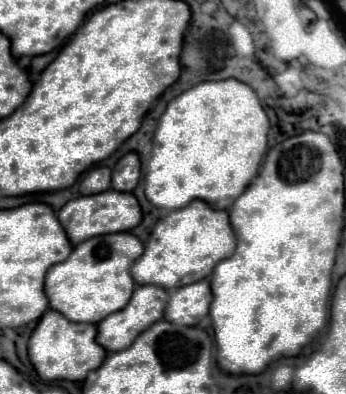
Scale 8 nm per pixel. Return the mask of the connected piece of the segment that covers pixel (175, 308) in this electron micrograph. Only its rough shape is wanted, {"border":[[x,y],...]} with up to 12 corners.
{"border":[[210,282],[172,292],[164,318],[196,326],[210,310]]}

